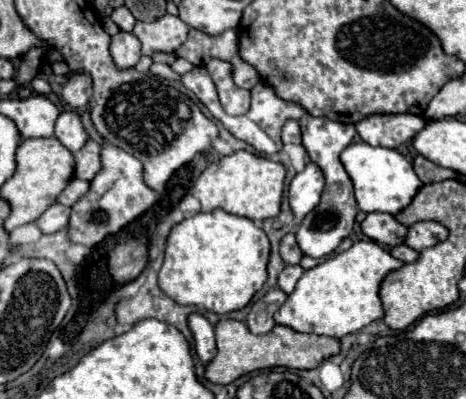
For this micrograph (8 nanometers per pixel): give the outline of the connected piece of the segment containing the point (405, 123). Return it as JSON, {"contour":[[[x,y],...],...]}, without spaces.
{"contour":[[[375,114],[367,116],[365,120],[355,124],[355,130],[359,132],[361,140],[371,146],[383,146],[383,148],[399,148],[403,142],[409,142],[421,128],[425,128],[425,118],[415,114]]]}

